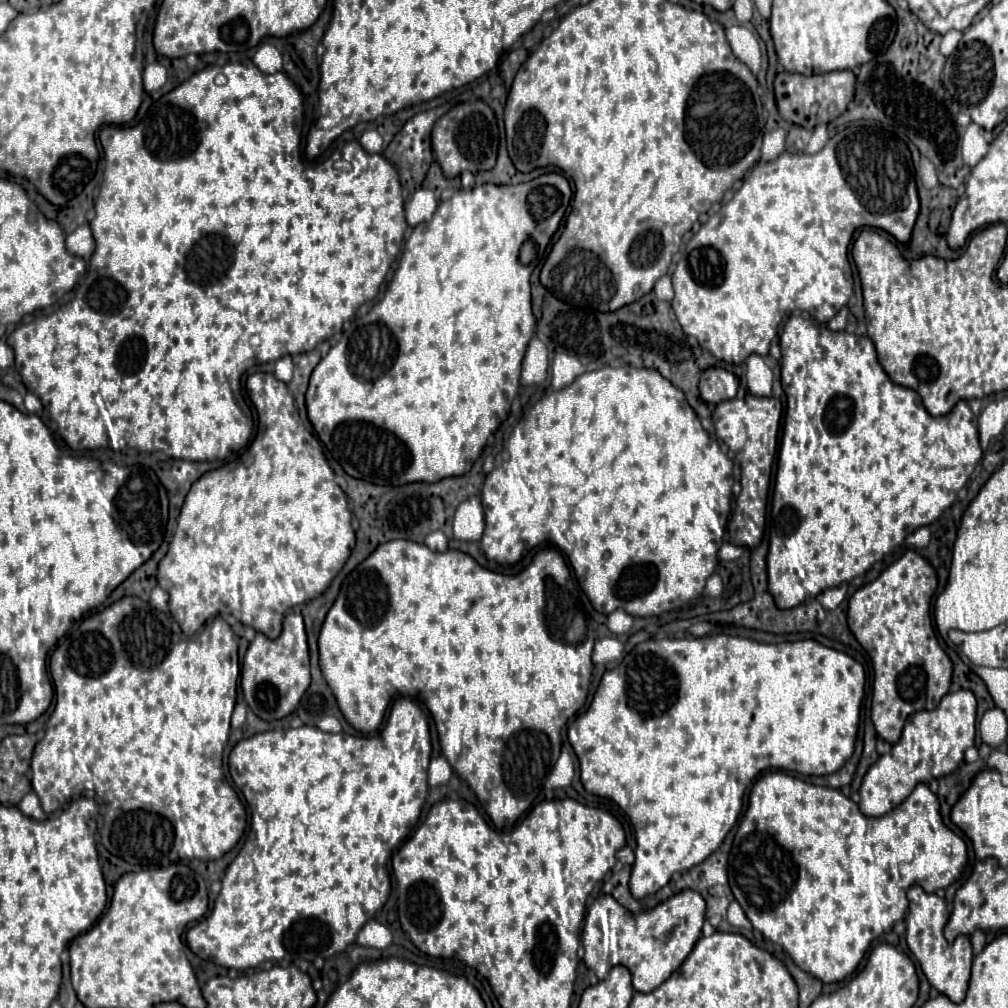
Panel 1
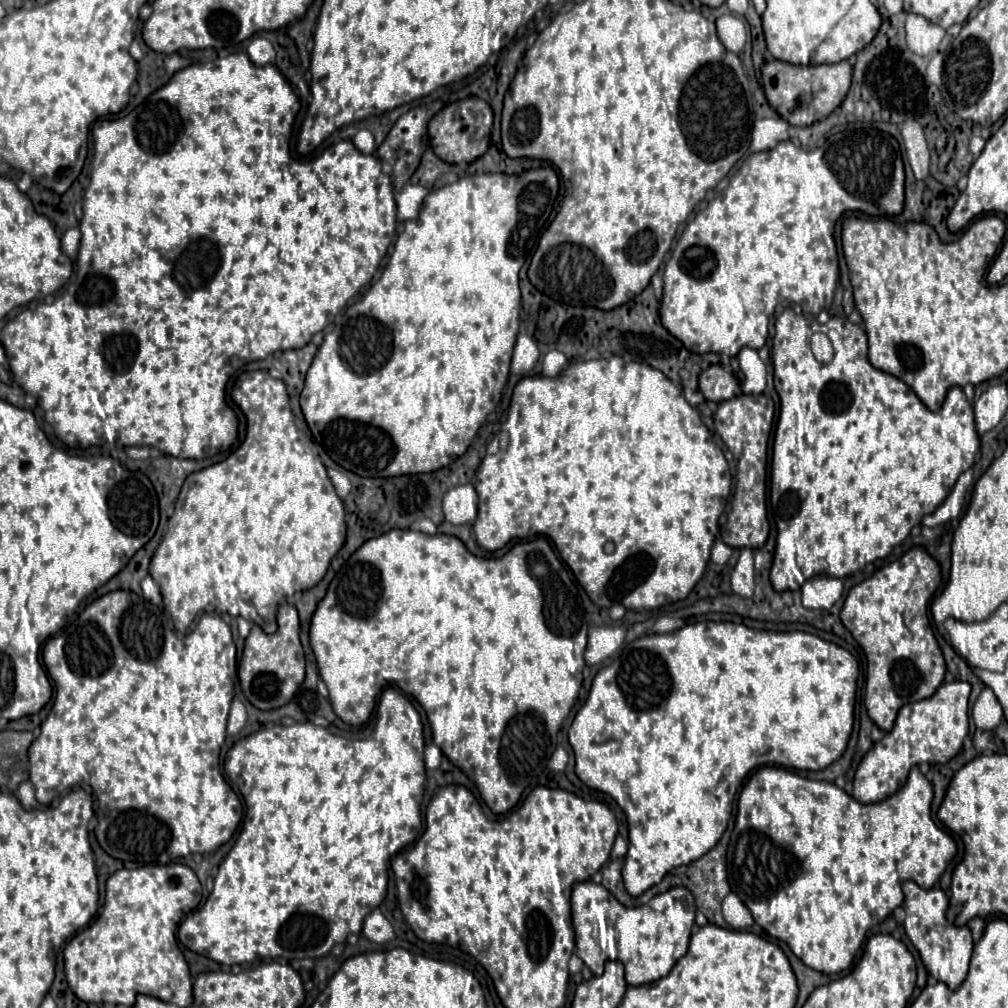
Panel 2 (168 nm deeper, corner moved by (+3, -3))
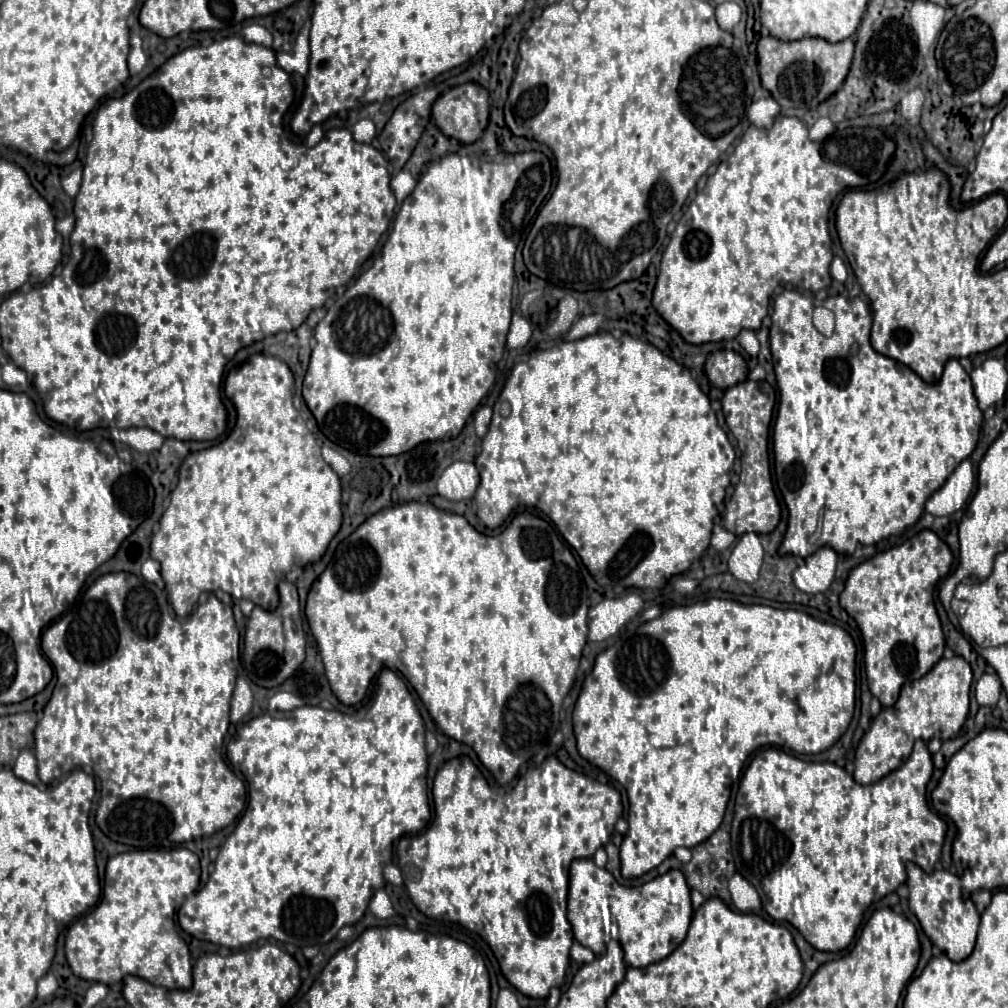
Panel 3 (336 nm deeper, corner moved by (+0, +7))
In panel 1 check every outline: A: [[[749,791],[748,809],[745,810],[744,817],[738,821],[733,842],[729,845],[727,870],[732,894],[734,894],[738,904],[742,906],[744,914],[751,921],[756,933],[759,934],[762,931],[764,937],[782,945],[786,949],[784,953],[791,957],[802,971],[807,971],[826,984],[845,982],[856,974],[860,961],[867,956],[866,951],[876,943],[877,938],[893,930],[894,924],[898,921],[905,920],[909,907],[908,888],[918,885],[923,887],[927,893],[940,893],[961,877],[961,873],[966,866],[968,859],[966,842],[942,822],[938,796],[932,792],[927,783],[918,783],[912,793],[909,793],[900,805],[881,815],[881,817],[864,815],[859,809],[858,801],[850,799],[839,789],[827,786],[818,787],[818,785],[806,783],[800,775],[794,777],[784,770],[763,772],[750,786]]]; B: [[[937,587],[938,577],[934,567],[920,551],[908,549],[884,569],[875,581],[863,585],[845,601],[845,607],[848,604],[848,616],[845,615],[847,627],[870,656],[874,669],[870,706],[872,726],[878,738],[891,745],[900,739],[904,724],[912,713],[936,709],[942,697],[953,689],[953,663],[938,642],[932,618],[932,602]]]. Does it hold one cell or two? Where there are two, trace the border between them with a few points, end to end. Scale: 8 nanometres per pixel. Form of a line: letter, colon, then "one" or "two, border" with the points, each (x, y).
A: one
B: one

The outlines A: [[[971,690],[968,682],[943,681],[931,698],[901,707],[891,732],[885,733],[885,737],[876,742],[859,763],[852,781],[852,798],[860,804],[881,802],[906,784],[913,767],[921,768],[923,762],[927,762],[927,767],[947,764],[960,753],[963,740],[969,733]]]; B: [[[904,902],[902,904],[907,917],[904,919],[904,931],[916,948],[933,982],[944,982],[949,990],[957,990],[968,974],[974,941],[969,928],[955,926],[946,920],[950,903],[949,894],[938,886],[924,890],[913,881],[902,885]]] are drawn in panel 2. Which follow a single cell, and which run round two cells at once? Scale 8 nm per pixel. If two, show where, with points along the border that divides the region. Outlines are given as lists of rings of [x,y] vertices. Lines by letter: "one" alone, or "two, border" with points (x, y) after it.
A: one
B: one

